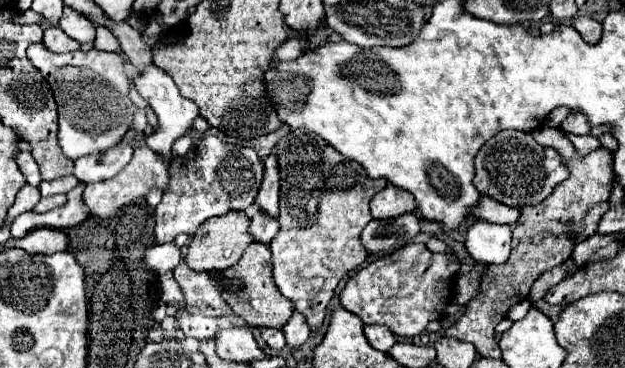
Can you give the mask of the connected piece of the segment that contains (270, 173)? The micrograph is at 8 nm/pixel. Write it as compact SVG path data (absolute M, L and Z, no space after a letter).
M271 153L265 159L265 179L261 183L259 195L255 203L259 209L263 209L267 215L277 217L279 215L279 167L277 167L277 155Z

